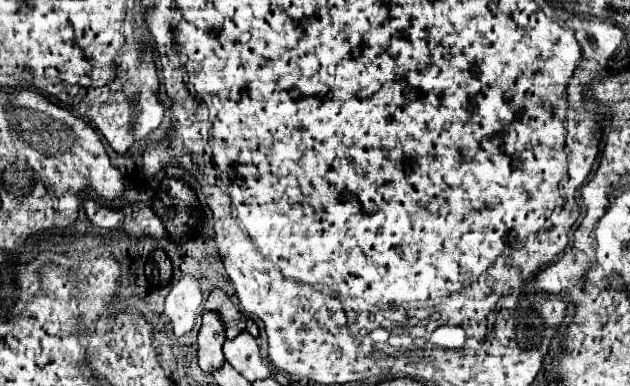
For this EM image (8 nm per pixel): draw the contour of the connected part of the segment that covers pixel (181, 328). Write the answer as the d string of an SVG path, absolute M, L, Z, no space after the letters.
M183 274L173 282L167 298L165 298L165 314L173 324L173 332L177 336L189 332L195 326L195 320L203 314L203 296L199 290L201 276Z

